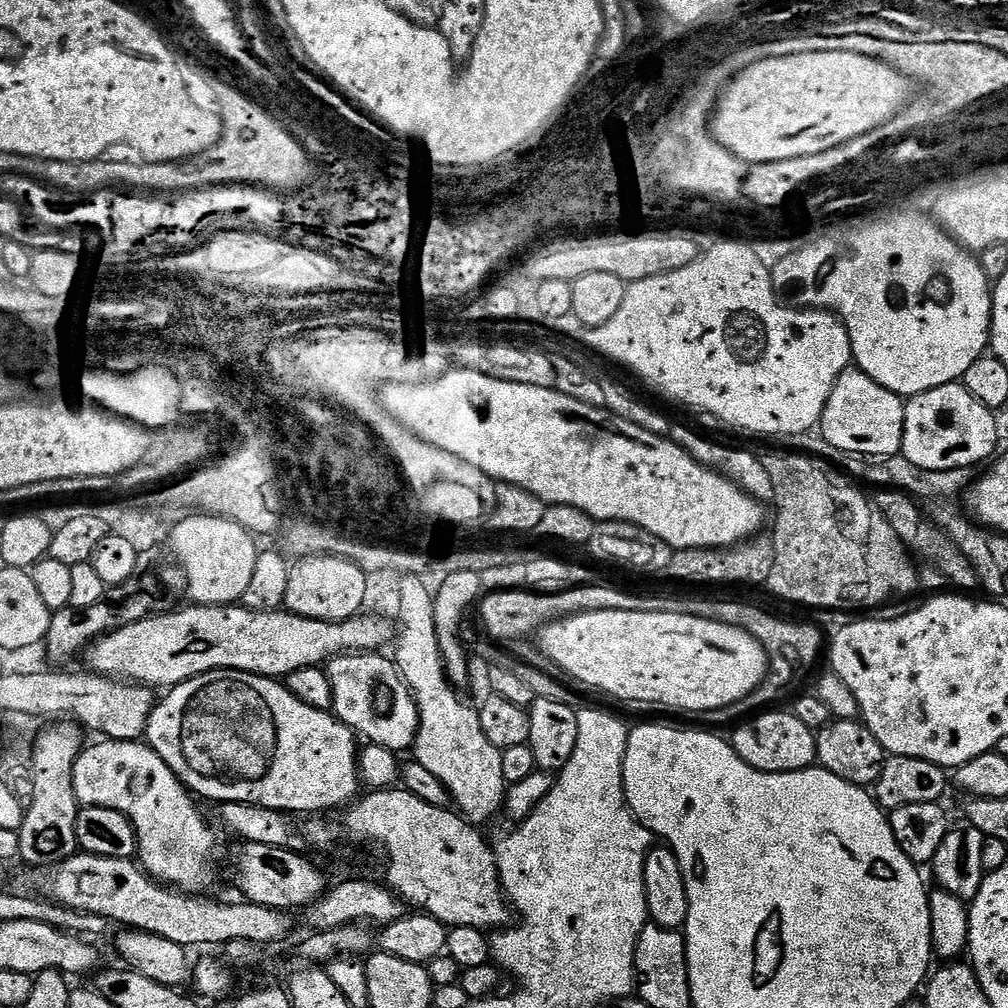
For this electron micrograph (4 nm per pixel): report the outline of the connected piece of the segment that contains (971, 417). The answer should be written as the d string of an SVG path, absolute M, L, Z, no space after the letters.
M960 382L907 397L902 454L914 462L914 466L922 466L922 470L975 469L976 464L991 461L997 455L1000 428L996 425L996 416L993 409L978 402L978 398L974 398L974 394Z

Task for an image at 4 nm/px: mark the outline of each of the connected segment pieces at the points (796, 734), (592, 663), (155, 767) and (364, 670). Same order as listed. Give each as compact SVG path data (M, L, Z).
M765 710L743 721L731 733L732 748L746 763L754 766L754 770L800 772L803 768L813 767L816 764L816 732L798 722L798 718L791 711L776 711Z
M626 610L580 612L576 616L555 620L540 629L539 640L541 650L565 672L565 677L573 676L620 700L633 700L636 704L661 704L664 708L677 708L680 714L709 712L745 700L755 688L765 683L770 672L768 651L746 630L686 614Z
M101 739L100 744L85 747L74 766L74 790L81 805L118 810L136 832L138 863L154 880L189 894L204 894L212 884L212 859L216 856L217 829L204 821L193 793L166 766L166 762L147 743L135 740Z
M379 651L346 652L327 661L326 671L334 690L332 712L337 720L352 729L367 743L386 746L397 754L411 749L420 729L420 711L407 684L400 678L400 669Z

